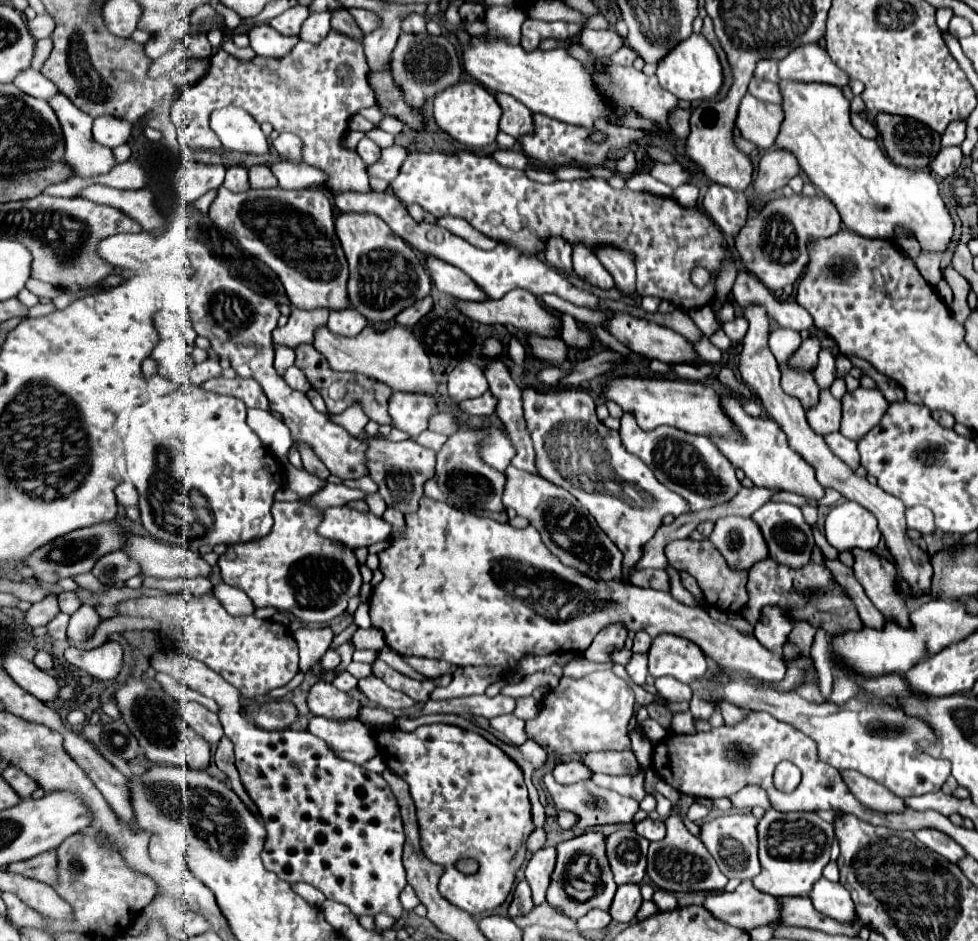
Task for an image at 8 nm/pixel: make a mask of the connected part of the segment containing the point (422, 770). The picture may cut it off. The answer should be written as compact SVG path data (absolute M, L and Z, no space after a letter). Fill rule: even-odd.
M391 725L373 729L373 737L387 769L399 773L399 777L403 777L409 785L411 797L417 807L421 849L427 859L443 867L439 893L449 903L471 915L493 913L507 901L517 879L517 871L527 861L527 837L535 829L535 825L531 823L531 803L519 765L503 749L499 749L479 733L455 725L421 725L411 733ZM461 859L475 859L479 863L477 873L461 873L455 867Z

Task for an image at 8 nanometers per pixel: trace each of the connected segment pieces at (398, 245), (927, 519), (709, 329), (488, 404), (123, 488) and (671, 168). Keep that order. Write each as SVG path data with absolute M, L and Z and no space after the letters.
M341 213L335 231L349 261L349 303L369 321L393 321L403 309L431 295L431 277L415 251L391 233L391 227L373 213Z
M909 507L907 509L907 527L917 529L921 535L929 535L935 531L935 523L931 511L927 507Z
M705 305L705 307L701 307L701 309L691 309L689 315L691 315L691 319L695 321L695 325L697 325L703 333L707 333L707 337L719 327L719 325L715 323L715 315L713 315L713 309L711 309L709 305Z
M487 391L483 393L481 397L475 397L475 399L467 399L467 401L461 401L459 403L459 409L467 415L477 415L477 417L489 417L493 415L495 411L495 397Z
M123 481L117 485L115 489L115 495L117 495L117 501L127 507L127 505L137 505L137 489L131 481Z
M651 161L651 163L649 163L649 173L651 173L655 179L667 183L671 189L687 183L687 181L693 177L693 175L691 175L681 163L677 163L677 161L675 161L675 163L669 163L669 165L665 165L665 163L661 163L661 161Z

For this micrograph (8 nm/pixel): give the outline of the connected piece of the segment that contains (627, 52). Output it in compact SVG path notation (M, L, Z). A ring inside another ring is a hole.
M623 45L623 49L619 49L619 53L613 53L611 55L611 61L615 65L623 65L623 67L629 67L633 61L635 61L637 53L629 47L629 45Z

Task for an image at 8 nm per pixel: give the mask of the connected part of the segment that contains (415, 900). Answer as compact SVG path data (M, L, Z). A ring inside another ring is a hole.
M407 885L403 889L403 893L401 893L399 899L401 899L401 905L403 905L405 911L413 911L419 905L419 897L415 897L415 891L411 889L411 885Z

